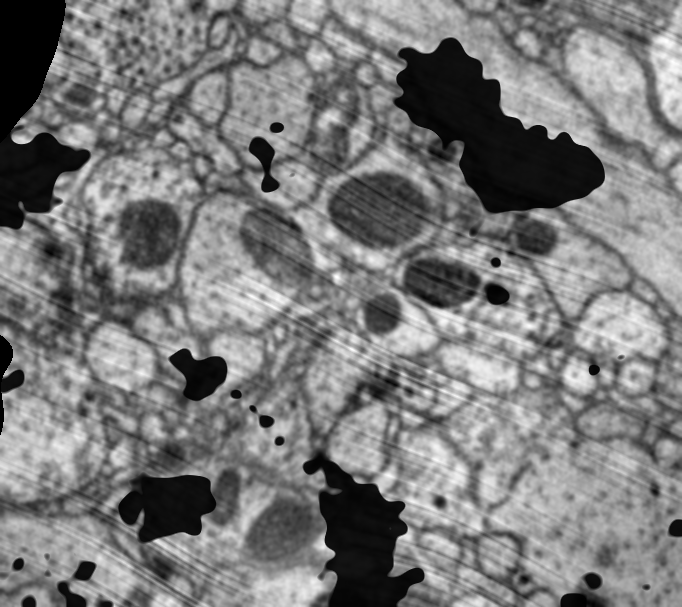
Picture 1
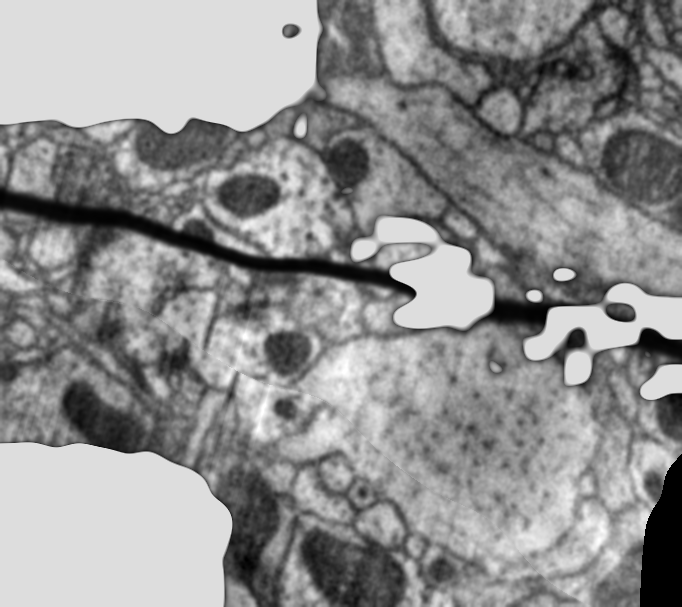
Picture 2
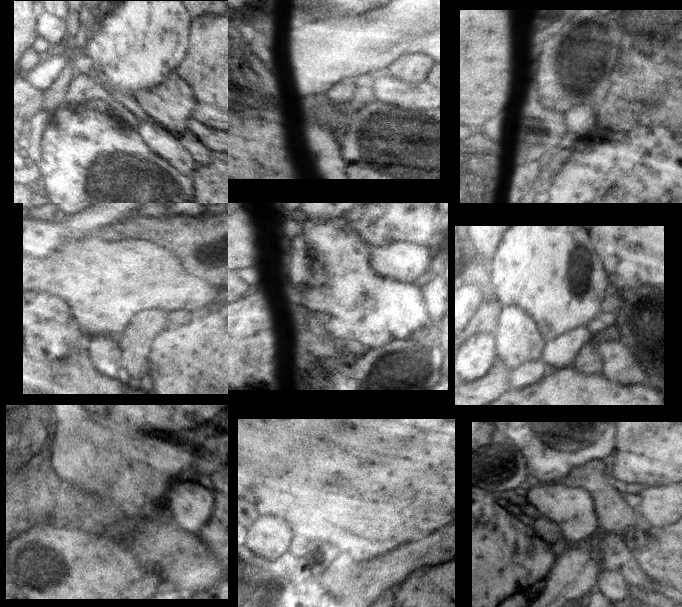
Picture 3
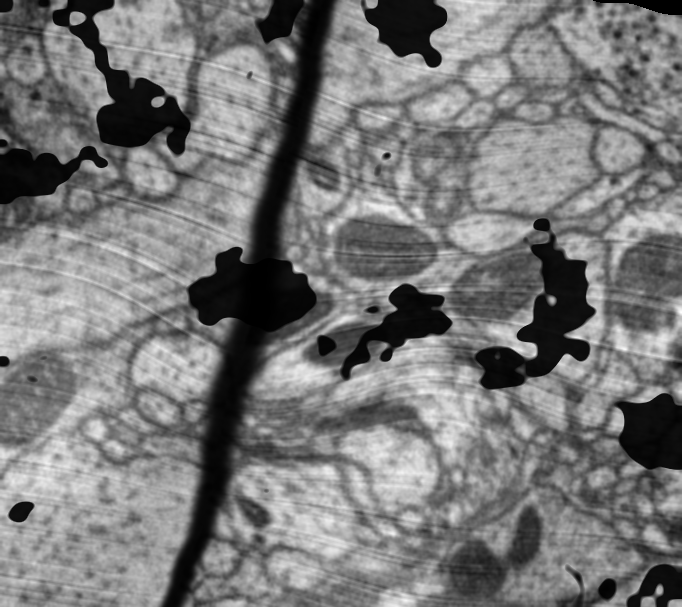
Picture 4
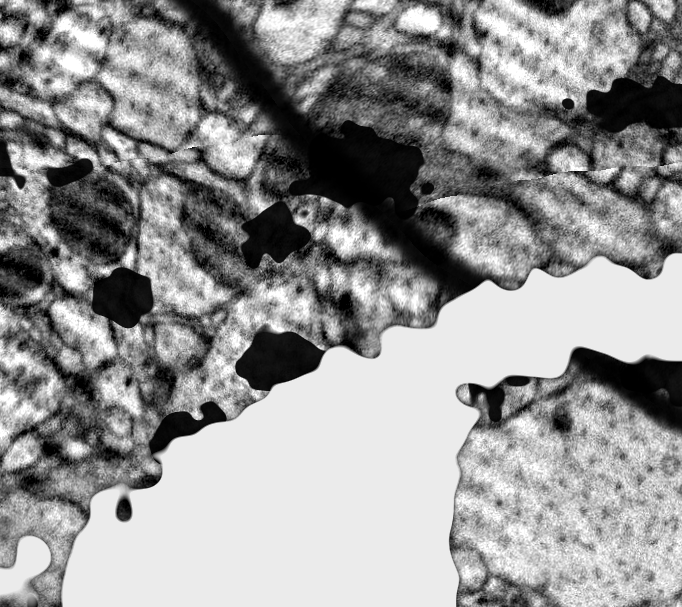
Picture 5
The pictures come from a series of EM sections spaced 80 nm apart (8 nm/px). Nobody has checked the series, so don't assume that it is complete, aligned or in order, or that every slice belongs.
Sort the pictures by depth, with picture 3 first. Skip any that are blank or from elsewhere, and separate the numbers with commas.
3, 5, 2, 4, 1

